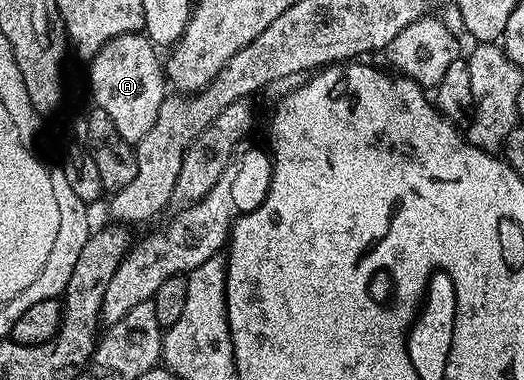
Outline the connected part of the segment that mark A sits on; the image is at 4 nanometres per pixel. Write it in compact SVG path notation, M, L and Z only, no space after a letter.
M135 33L132 35L121 35L112 41L104 44L99 51L89 60L90 63L90 91L94 94L93 102L108 117L112 117L112 125L124 137L127 143L137 144L139 139L152 129L156 121L156 113L160 113L160 105L168 98L168 80L164 74L164 63L160 58L158 60L159 48L146 38L145 34Z

